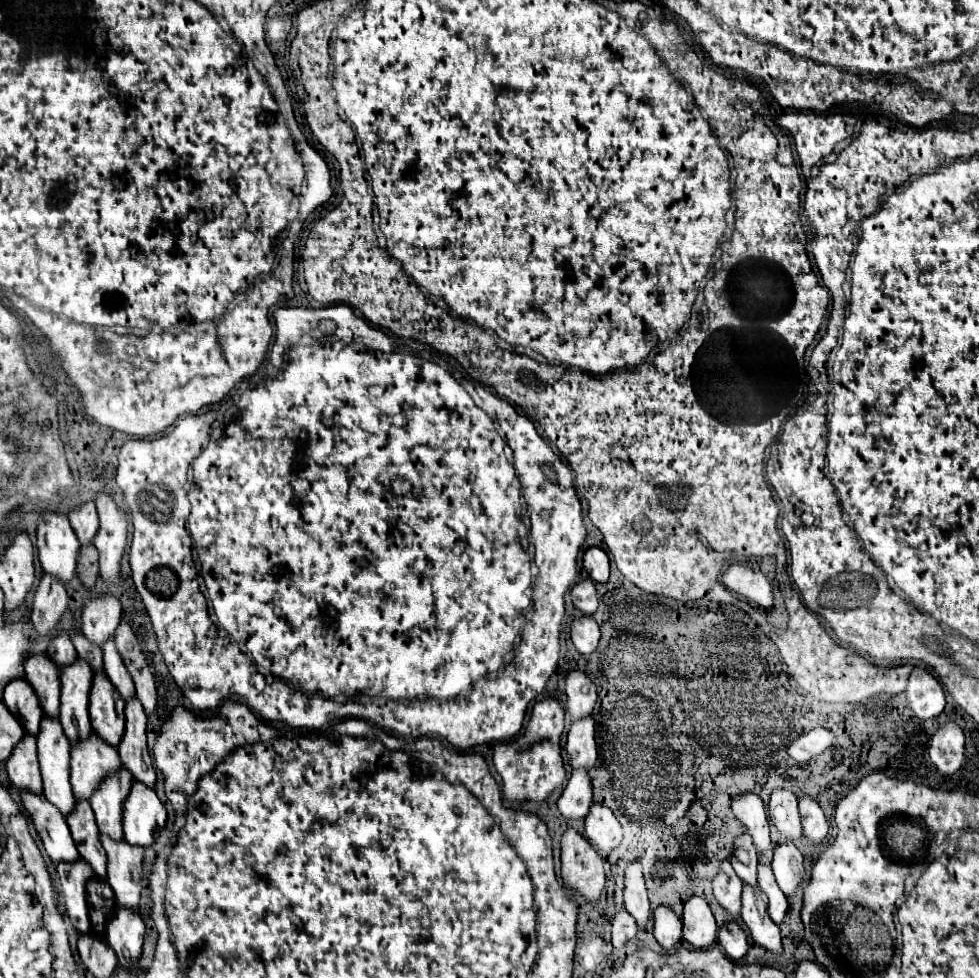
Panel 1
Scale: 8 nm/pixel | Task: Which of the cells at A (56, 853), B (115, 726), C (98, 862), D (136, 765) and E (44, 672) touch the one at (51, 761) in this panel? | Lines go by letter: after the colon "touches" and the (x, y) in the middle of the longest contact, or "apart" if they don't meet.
A: touches (54, 806)
B: apart
C: touches (73, 810)
D: apart
E: touches (51, 717)

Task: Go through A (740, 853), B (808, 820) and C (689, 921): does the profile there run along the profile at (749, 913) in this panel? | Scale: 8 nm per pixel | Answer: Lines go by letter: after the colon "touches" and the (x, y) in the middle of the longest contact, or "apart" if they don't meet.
A: touches (751, 886)
B: apart
C: apart

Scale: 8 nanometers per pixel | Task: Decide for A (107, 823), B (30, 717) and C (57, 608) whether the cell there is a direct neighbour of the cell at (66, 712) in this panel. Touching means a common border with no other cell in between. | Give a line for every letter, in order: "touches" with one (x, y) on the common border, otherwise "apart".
A: apart
B: apart
C: apart

